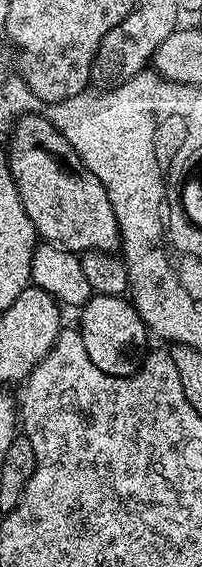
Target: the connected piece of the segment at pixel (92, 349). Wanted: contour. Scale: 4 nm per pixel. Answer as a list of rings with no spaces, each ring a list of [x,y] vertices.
[[[92,293],[78,314],[77,329],[81,340],[85,340],[85,352],[89,352],[89,360],[93,360],[93,364],[97,364],[101,372],[127,378],[139,371],[148,349],[149,331],[134,305],[126,297]]]

